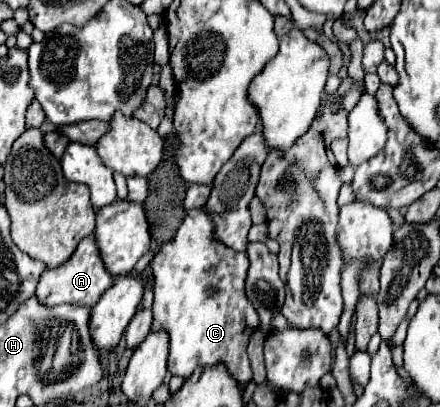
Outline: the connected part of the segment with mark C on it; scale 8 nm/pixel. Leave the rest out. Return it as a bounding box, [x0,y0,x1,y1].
[153,209,259,385]

